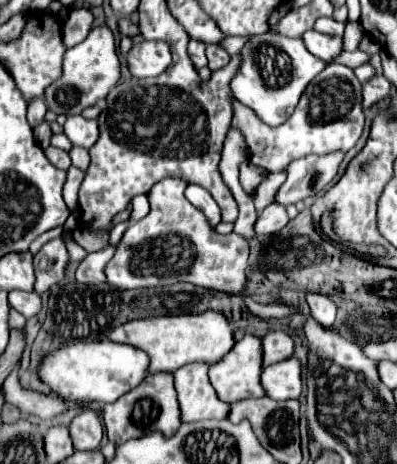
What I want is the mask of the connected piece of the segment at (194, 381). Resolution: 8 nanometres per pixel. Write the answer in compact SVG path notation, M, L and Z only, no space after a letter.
M189 363L175 371L175 389L183 421L227 419L229 415L229 403L217 399L207 377L207 367L207 363Z

